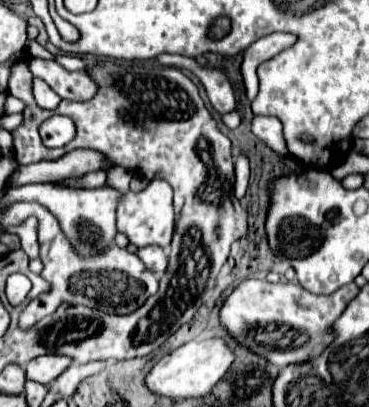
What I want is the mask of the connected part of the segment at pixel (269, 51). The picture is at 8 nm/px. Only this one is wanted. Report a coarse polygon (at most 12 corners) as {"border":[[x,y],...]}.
{"border":[[271,33],[245,53],[241,75],[247,98],[259,89],[257,68],[297,41],[293,33]]}

